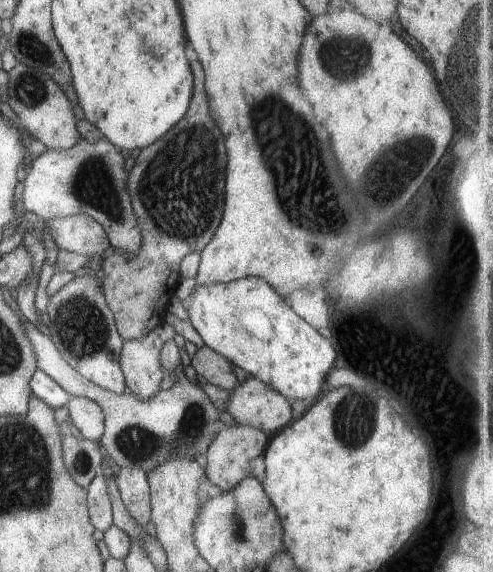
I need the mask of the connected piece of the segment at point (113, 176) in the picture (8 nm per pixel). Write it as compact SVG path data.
M80 138L74 146L63 150L46 148L36 158L27 159L26 176L18 183L16 197L30 218L46 221L72 214L88 216L102 226L109 245L117 253L136 254L140 250L141 236L128 192L124 190L124 158L118 150L104 138L96 144L88 144Z

